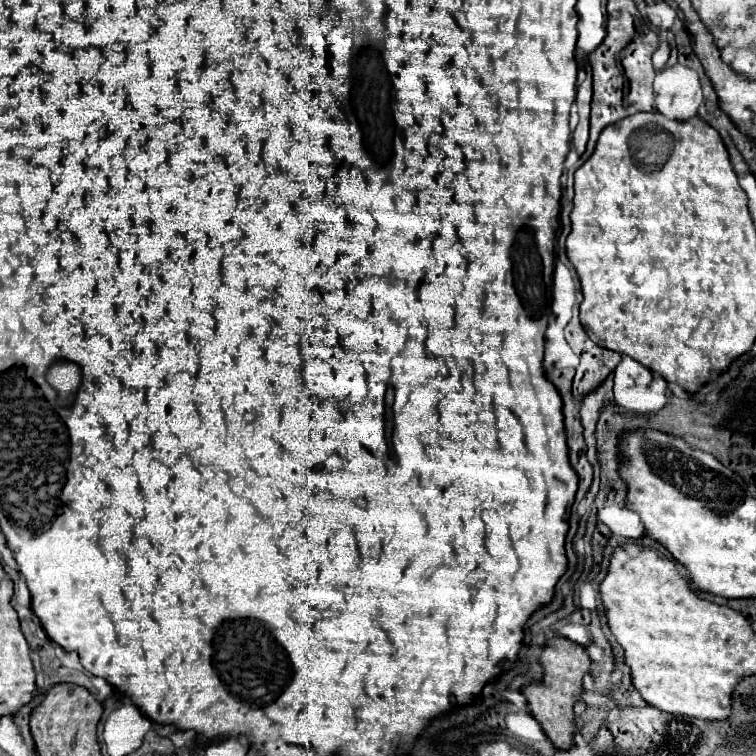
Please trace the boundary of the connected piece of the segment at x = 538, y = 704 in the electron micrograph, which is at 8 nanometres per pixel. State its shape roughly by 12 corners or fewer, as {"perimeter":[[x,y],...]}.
{"perimeter":[[553,636],[541,682],[523,686],[555,748],[571,748],[573,704],[589,670],[583,646]]}

